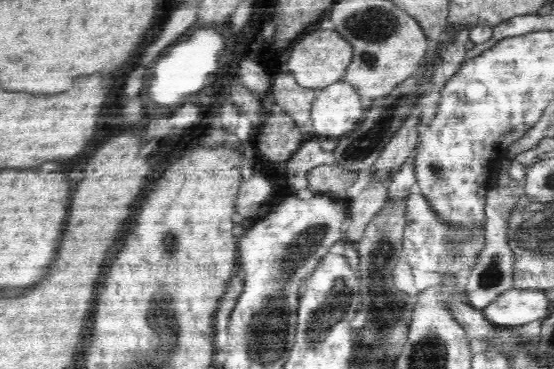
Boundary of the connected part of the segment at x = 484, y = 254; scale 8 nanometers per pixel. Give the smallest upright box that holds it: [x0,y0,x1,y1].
[463,160,523,308]

